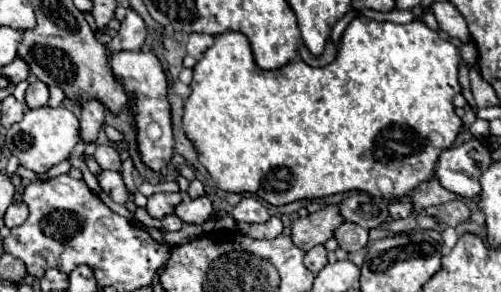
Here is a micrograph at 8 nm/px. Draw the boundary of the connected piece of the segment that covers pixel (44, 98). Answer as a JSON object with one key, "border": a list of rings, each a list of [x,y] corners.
{"border":[[[31,81],[29,89],[25,93],[25,103],[29,109],[45,107],[49,101],[49,87],[43,81]]]}

